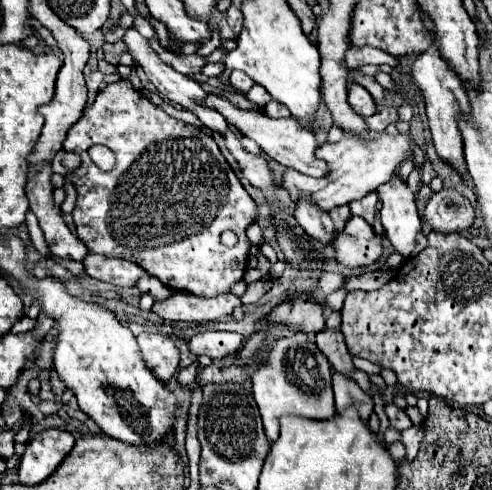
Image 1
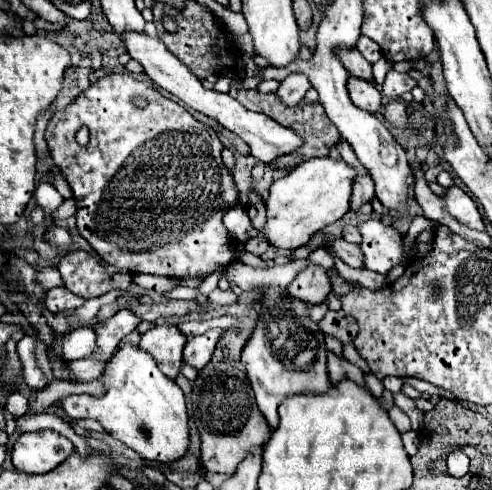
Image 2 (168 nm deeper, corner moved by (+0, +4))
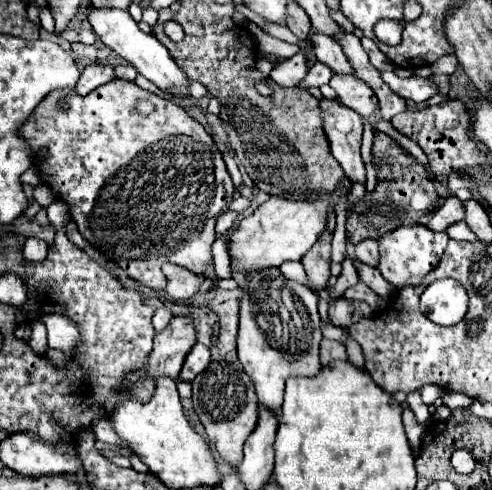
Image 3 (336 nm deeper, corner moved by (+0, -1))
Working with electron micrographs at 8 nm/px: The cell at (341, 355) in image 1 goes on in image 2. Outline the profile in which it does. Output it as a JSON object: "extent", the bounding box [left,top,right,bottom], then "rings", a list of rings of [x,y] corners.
{"extent":[318,310,358,344],"rings":[[[328,310],[326,316],[318,322],[320,330],[326,334],[326,336],[332,336],[336,340],[340,340],[342,344],[350,344],[354,342],[356,334],[358,334],[358,326],[356,326],[356,320],[346,316],[342,310],[340,312],[332,312]]]}

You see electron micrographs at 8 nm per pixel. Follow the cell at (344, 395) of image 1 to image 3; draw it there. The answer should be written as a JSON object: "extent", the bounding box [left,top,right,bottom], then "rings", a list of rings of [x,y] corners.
{"extent":[320,339,348,365],"rings":[[[322,339],[322,343],[320,343],[320,363],[328,365],[332,359],[348,359],[346,347],[340,341]]]}

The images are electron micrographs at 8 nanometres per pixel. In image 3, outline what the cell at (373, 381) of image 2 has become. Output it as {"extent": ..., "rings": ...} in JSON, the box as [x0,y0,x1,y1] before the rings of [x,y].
{"extent":[344,337,364,367],"rings":[[[348,337],[348,339],[344,341],[344,345],[346,345],[348,359],[350,359],[356,367],[364,367],[364,357],[362,357],[362,349],[360,349],[360,345],[358,345],[352,337]]]}

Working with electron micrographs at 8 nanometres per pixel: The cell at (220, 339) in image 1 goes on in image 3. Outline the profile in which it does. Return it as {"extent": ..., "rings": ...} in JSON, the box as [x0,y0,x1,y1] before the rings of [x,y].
{"extent":[180,343,210,381],"rings":[[[196,343],[184,361],[184,367],[180,371],[180,379],[192,381],[198,373],[202,373],[208,367],[208,363],[210,363],[210,349],[202,343]]]}

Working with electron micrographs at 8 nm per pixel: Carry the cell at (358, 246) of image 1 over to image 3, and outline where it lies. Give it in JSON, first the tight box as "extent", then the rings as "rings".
{"extent":[380,225,448,289],"rings":[[[412,225],[412,227],[400,227],[396,231],[390,231],[380,239],[380,273],[384,275],[386,281],[390,281],[396,289],[400,287],[410,287],[410,285],[420,285],[422,279],[436,267],[440,261],[440,255],[446,249],[448,243],[448,233],[436,233],[424,225]]]}

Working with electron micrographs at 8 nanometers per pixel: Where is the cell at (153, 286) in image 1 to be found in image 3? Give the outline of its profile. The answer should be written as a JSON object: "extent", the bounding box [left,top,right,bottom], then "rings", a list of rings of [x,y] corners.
{"extent":[164,263,206,301],"rings":[[[172,263],[170,269],[164,269],[164,275],[168,279],[166,295],[172,301],[186,301],[186,299],[190,299],[198,291],[202,281],[206,279],[206,275],[192,273],[192,271],[188,271],[184,267],[178,267],[174,263]]]}

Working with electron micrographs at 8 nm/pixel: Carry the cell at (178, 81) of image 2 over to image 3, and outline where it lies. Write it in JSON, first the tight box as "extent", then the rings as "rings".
{"extent":[88,7,188,97],"rings":[[[90,7],[88,21],[94,29],[94,33],[102,39],[106,47],[116,51],[120,57],[124,57],[130,65],[136,67],[138,73],[142,73],[146,79],[156,83],[158,87],[170,91],[174,97],[188,97],[186,91],[186,73],[172,61],[166,47],[150,33],[142,33],[132,19],[128,11],[98,11],[96,7]]]}

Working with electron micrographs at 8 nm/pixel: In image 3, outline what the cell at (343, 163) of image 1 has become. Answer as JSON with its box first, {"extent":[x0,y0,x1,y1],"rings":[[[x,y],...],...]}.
{"extent":[228,191,332,275],"rings":[[[320,191],[312,201],[284,201],[270,197],[252,215],[244,217],[240,225],[228,235],[228,253],[232,269],[242,275],[264,267],[280,267],[284,261],[300,261],[302,255],[318,241],[326,227],[332,193]]]}

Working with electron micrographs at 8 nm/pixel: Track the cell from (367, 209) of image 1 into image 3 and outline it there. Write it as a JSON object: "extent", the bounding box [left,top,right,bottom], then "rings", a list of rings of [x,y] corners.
{"extent":[320,99,366,183],"rings":[[[320,99],[322,127],[334,159],[350,181],[366,183],[366,169],[360,157],[362,117],[336,99]]]}

